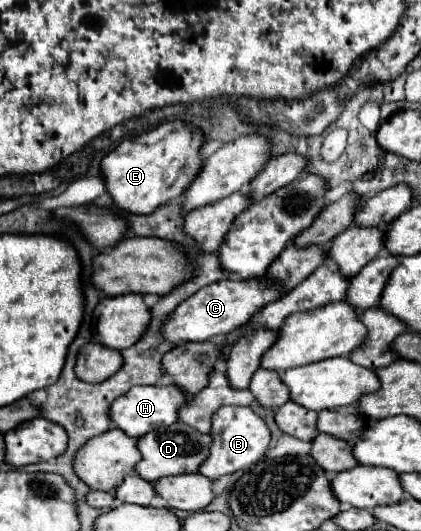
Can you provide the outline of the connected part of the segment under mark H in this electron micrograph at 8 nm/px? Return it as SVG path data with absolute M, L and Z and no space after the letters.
M168 384L168 386L136 386L112 402L108 416L110 416L112 424L116 428L120 428L124 434L128 434L132 438L140 438L140 436L144 436L156 428L174 424L176 416L178 416L178 408L184 406L186 402L188 402L188 396L180 394L180 390L174 384Z

